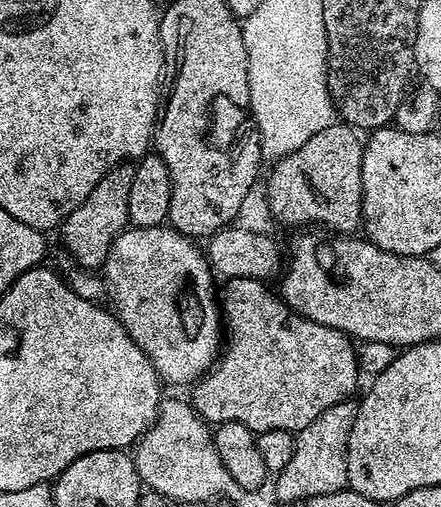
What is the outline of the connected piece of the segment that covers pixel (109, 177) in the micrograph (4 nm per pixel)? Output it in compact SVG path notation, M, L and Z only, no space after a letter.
M132 164L116 165L99 179L99 183L95 183L95 191L91 191L91 195L87 195L87 199L83 199L83 203L79 203L79 207L75 207L75 211L61 222L59 234L65 244L64 252L85 270L93 271L104 266L111 243L129 225L127 198L131 196L131 179L135 179Z

